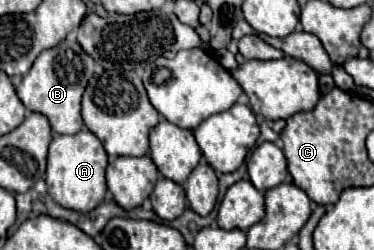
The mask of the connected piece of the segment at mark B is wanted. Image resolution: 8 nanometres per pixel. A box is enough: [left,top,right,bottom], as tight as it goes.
[17,36,95,134]

